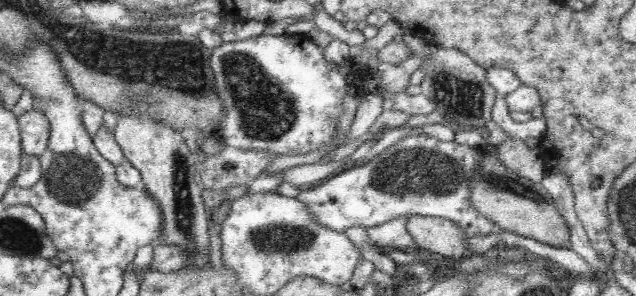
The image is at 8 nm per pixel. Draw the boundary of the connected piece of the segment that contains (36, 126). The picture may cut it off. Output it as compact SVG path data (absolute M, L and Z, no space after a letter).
M33 105L30 111L16 115L16 118L22 151L41 157L46 152L50 138L51 126L47 116Z

